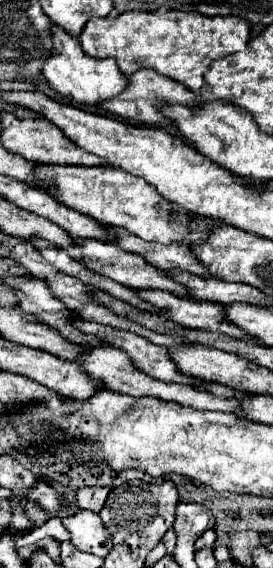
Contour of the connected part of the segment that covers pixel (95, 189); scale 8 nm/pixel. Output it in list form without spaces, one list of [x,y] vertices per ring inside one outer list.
[[[35,165],[35,181],[41,189],[51,193],[59,203],[91,215],[95,221],[111,227],[123,227],[145,241],[157,243],[183,243],[201,241],[205,231],[187,231],[179,223],[169,223],[169,215],[177,211],[173,203],[163,199],[155,187],[151,187],[141,177],[135,177],[119,167],[63,167],[63,165]]]

